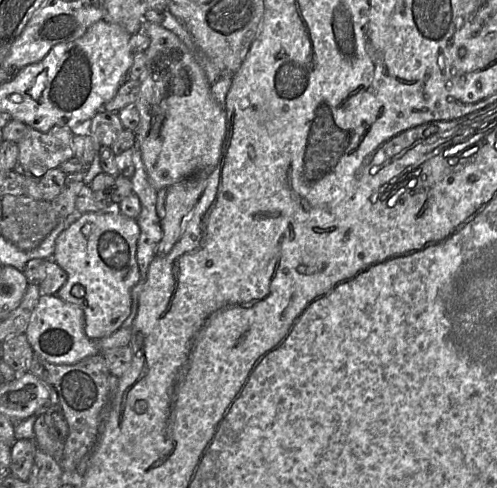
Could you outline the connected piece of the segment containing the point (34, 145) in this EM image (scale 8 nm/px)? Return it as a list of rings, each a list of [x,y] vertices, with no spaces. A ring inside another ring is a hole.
[[[55,126],[43,133],[28,127],[24,137],[18,142],[18,169],[26,176],[42,176],[49,169],[75,156],[74,132],[66,126]]]

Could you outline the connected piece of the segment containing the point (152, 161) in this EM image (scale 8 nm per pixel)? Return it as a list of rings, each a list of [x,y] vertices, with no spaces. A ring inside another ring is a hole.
[[[146,20],[141,30],[149,37],[150,45],[145,51],[146,70],[135,102],[140,121],[133,132],[148,180],[159,191],[195,174],[213,171],[221,156],[227,117],[225,108],[212,96],[205,71],[179,37]]]

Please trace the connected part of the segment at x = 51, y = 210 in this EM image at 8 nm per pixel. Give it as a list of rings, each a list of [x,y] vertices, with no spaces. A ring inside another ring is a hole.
[[[5,195],[1,204],[1,234],[22,251],[38,248],[62,218],[51,202],[28,195]]]

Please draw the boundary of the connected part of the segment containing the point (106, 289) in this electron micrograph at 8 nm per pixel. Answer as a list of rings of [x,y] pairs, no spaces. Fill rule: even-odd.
[[[107,209],[76,216],[56,240],[52,259],[67,273],[67,280],[57,296],[82,309],[85,333],[91,340],[98,341],[116,332],[131,312],[131,291],[140,279],[137,261],[139,236],[140,227],[136,219],[121,214],[117,209]]]

